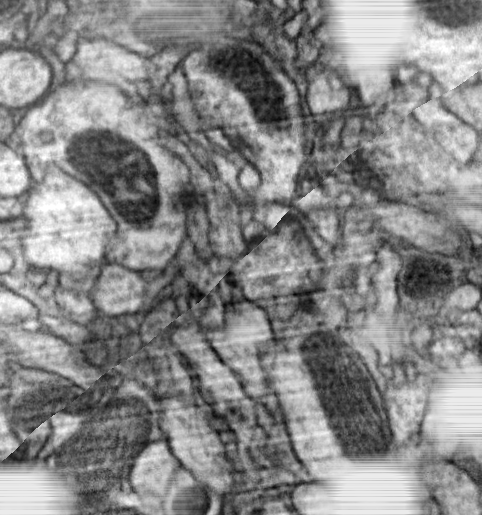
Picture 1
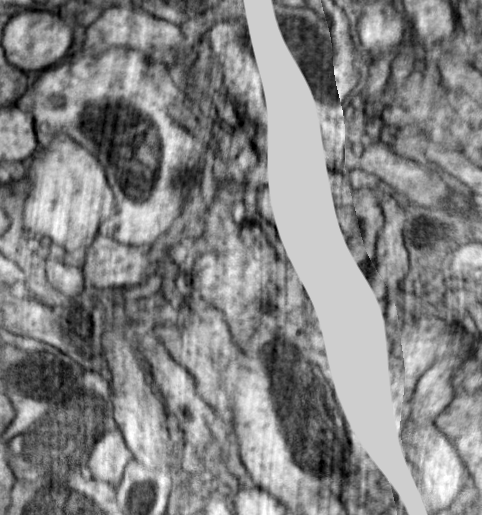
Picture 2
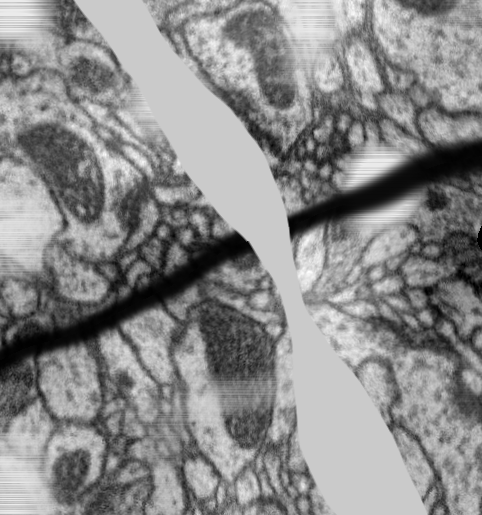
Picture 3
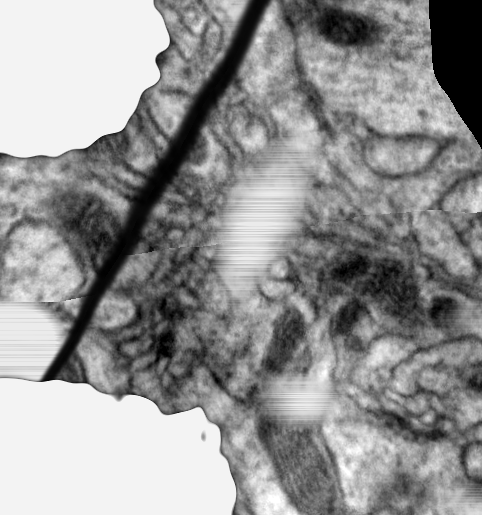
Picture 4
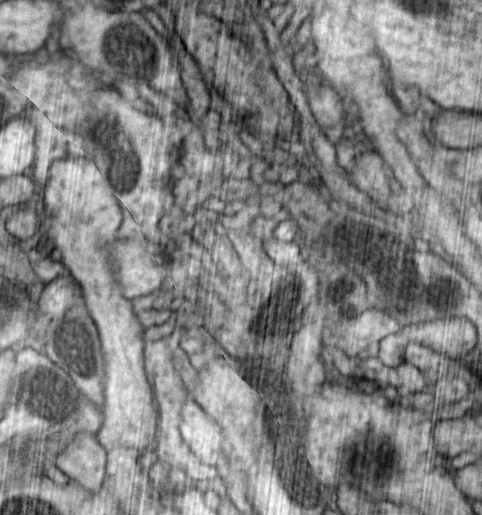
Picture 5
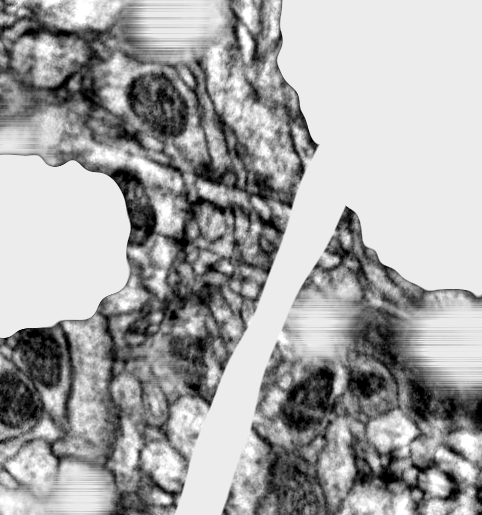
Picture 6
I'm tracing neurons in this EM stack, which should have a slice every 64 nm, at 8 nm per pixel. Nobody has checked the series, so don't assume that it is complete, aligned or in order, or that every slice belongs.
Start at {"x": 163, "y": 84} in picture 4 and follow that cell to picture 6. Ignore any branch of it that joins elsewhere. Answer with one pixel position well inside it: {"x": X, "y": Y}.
{"x": 271, "y": 75}

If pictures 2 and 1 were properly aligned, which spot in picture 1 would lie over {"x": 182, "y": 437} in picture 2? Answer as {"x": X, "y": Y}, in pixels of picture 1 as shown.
{"x": 234, "y": 438}

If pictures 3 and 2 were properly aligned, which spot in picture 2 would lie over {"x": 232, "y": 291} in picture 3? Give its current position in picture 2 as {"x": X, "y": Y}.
{"x": 297, "y": 331}

